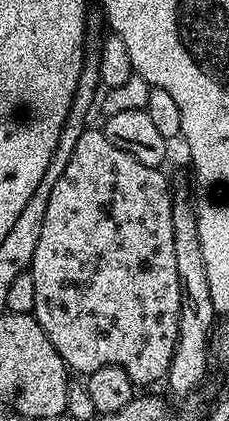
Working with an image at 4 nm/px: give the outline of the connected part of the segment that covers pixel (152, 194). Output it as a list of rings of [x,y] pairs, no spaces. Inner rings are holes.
[[[89,126],[83,131],[81,138],[77,138],[77,146],[73,146],[73,158],[69,158],[69,166],[65,166],[57,186],[53,186],[45,211],[45,226],[41,226],[41,238],[37,242],[37,254],[33,254],[29,269],[37,297],[33,315],[72,373],[90,374],[93,370],[101,370],[101,366],[121,366],[121,370],[129,374],[136,386],[143,386],[155,384],[158,380],[160,383],[173,362],[181,314],[181,282],[177,278],[177,257],[173,254],[173,188],[172,185],[167,185],[163,174],[158,168],[141,166],[141,162],[137,162],[133,154],[117,150],[117,146],[113,146],[113,142],[105,138],[102,130]]]

